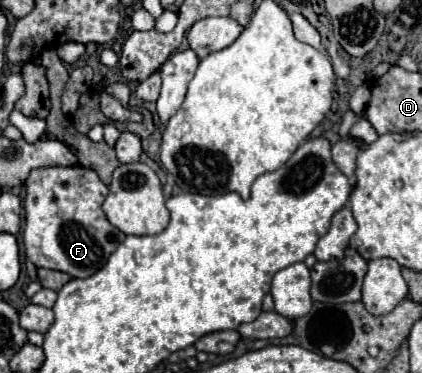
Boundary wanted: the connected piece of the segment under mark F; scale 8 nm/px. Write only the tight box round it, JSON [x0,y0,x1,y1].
[23,164,125,278]

